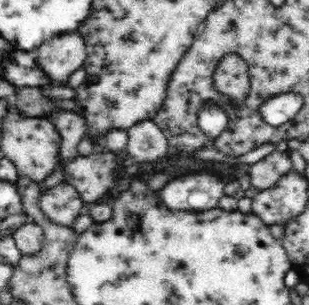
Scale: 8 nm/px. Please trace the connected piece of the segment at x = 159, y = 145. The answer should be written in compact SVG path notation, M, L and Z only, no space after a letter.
M144 120L133 124L128 129L128 146L126 148L128 154L132 155L136 162L160 162L164 160L166 155L172 153L168 139L162 132L162 129L151 120Z

